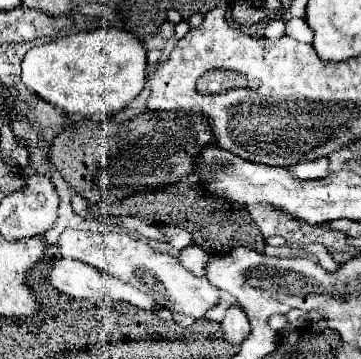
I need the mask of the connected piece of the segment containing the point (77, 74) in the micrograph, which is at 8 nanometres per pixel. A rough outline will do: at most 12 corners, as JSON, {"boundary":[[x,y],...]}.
{"boundary":[[112,27],[24,55],[22,83],[84,117],[144,89],[146,49]]}

